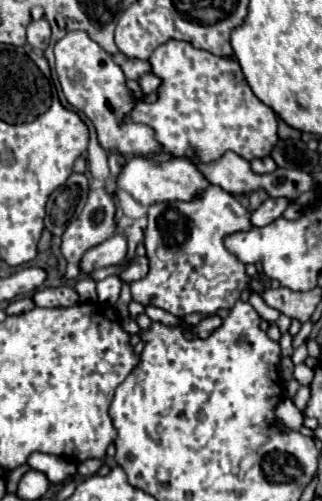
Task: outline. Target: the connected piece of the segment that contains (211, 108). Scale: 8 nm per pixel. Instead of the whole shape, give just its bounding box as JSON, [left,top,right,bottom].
[128,40,278,162]

